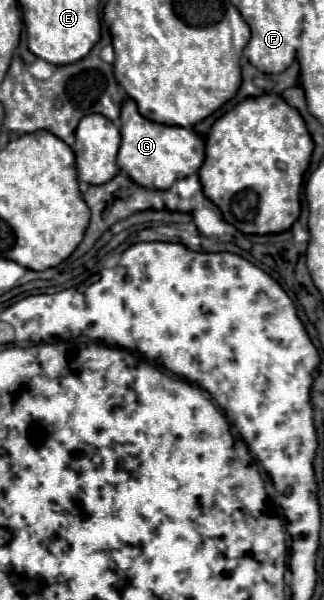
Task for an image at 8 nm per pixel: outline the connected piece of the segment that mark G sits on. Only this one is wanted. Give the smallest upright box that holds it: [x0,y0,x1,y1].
[117,99,205,189]

